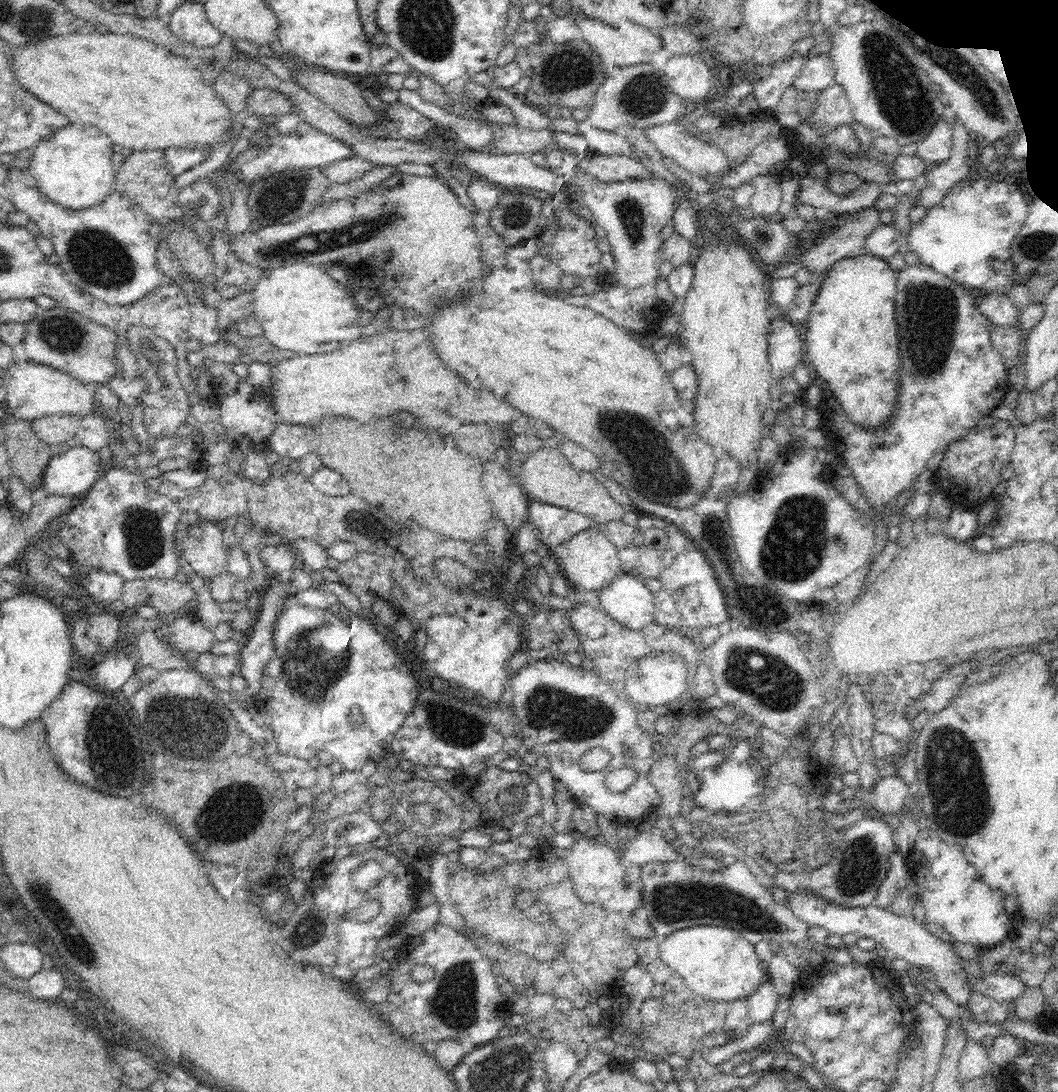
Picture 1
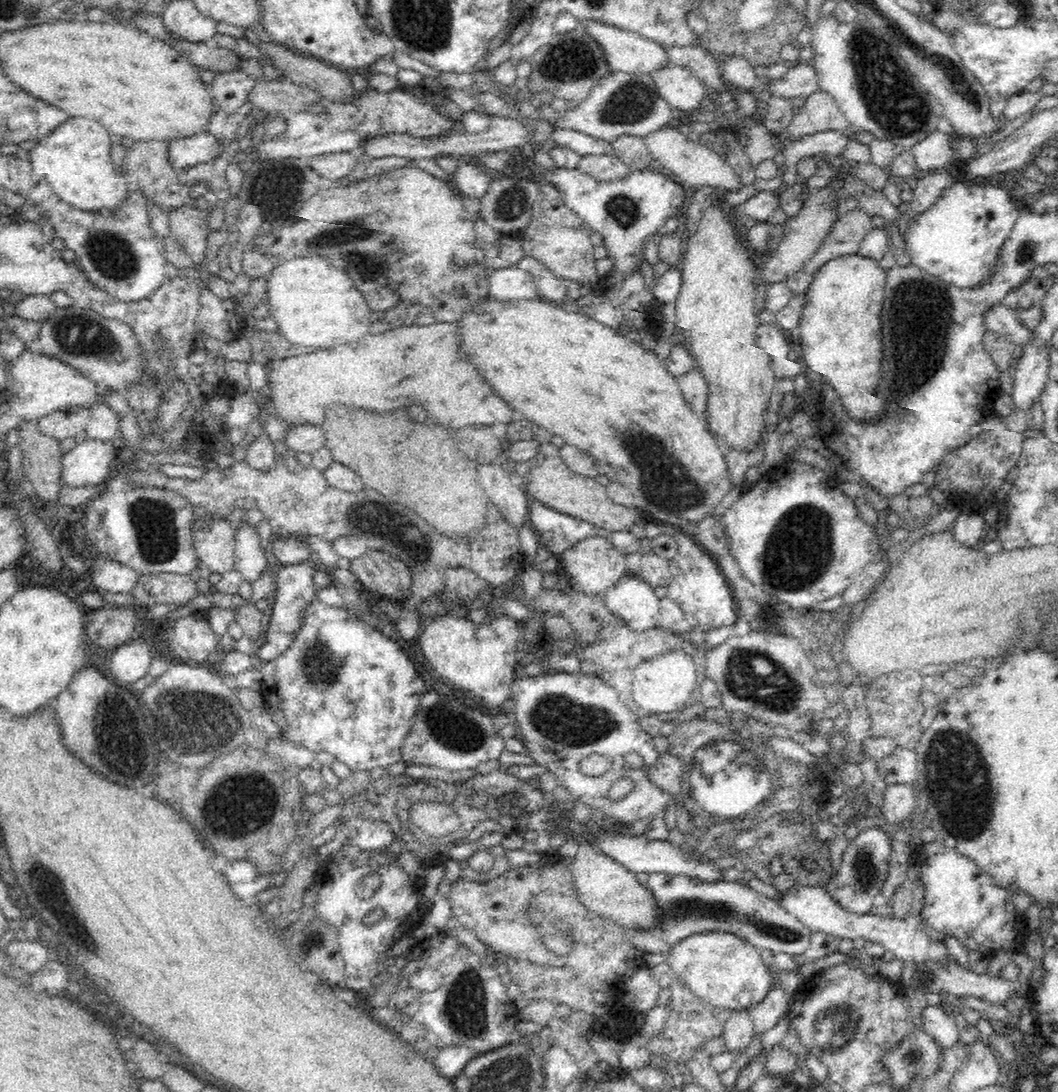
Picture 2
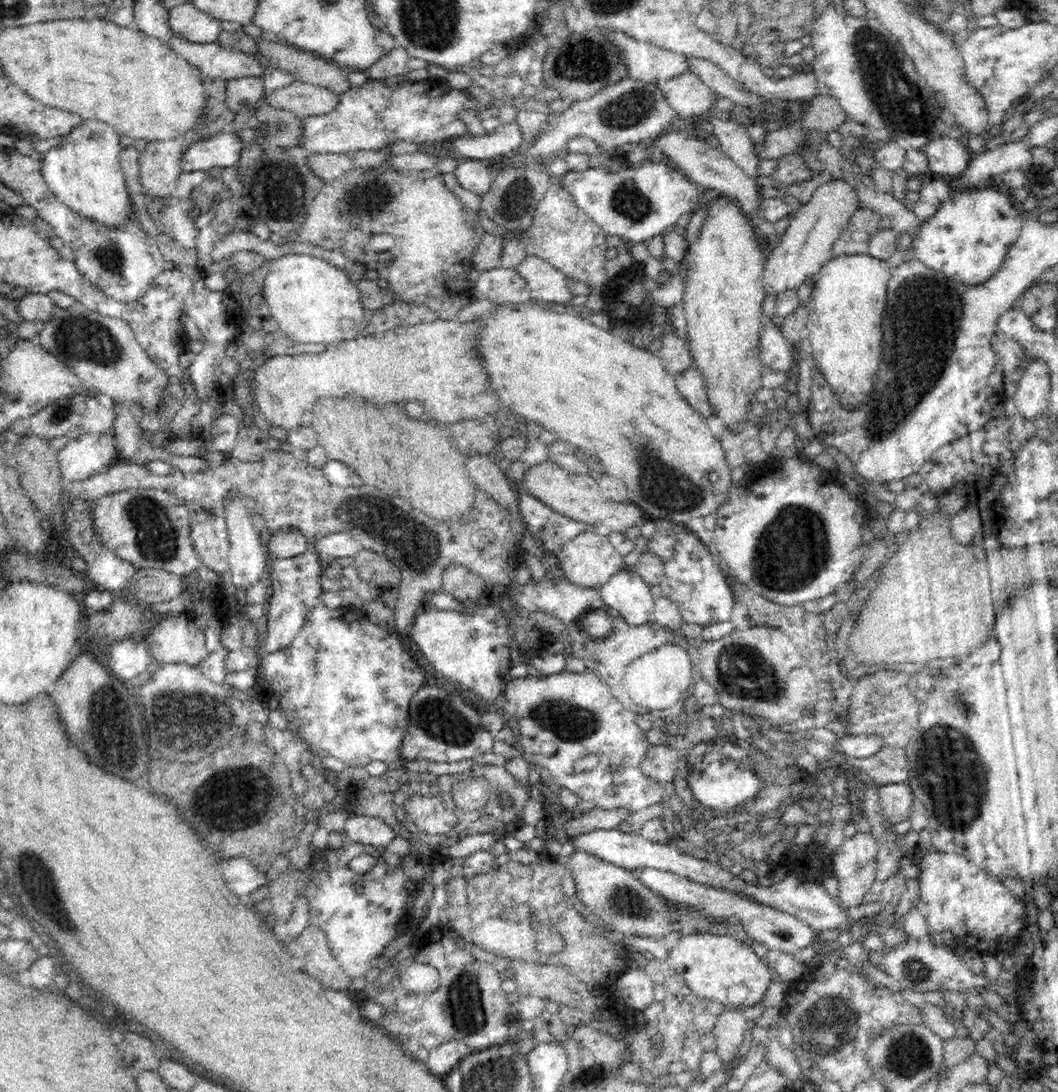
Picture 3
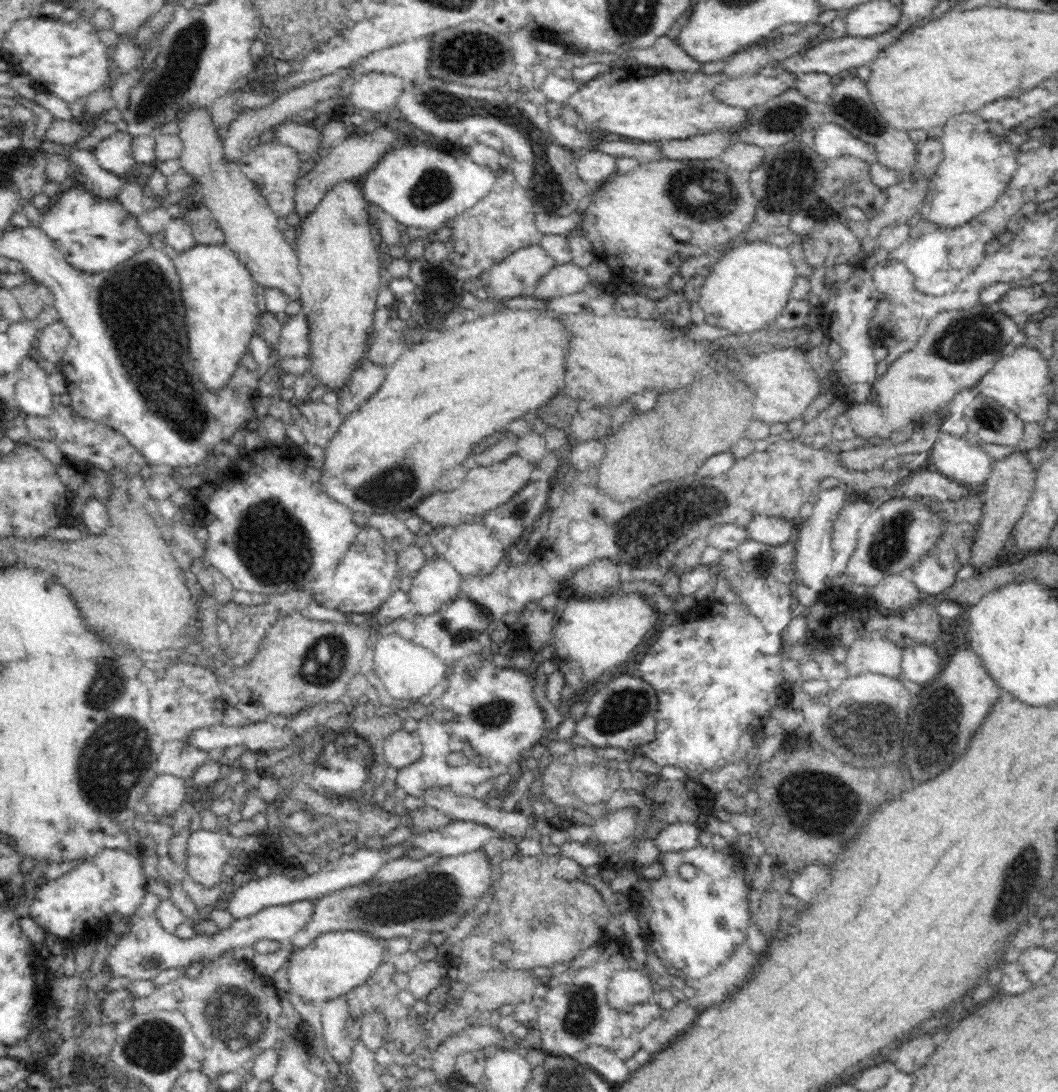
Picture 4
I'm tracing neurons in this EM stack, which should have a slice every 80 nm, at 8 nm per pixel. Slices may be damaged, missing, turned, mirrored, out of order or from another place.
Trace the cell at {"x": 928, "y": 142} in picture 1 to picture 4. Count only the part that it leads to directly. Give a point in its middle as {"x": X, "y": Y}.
{"x": 113, "y": 154}

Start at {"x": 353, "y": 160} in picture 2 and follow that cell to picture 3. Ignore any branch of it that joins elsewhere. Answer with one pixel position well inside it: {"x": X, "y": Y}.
{"x": 329, "y": 167}

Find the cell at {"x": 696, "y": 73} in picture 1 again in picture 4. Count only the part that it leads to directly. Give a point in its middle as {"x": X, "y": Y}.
{"x": 377, "y": 91}

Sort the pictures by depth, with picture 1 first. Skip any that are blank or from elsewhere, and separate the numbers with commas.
1, 2, 3, 4

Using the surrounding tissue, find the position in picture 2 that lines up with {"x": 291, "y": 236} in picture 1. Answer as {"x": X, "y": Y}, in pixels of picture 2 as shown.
{"x": 300, "y": 232}

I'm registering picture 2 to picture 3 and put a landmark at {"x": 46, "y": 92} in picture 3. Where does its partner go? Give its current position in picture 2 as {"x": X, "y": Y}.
{"x": 39, "y": 90}

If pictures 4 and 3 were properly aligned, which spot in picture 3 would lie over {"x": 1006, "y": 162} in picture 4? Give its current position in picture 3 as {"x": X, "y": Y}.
{"x": 57, "y": 170}

